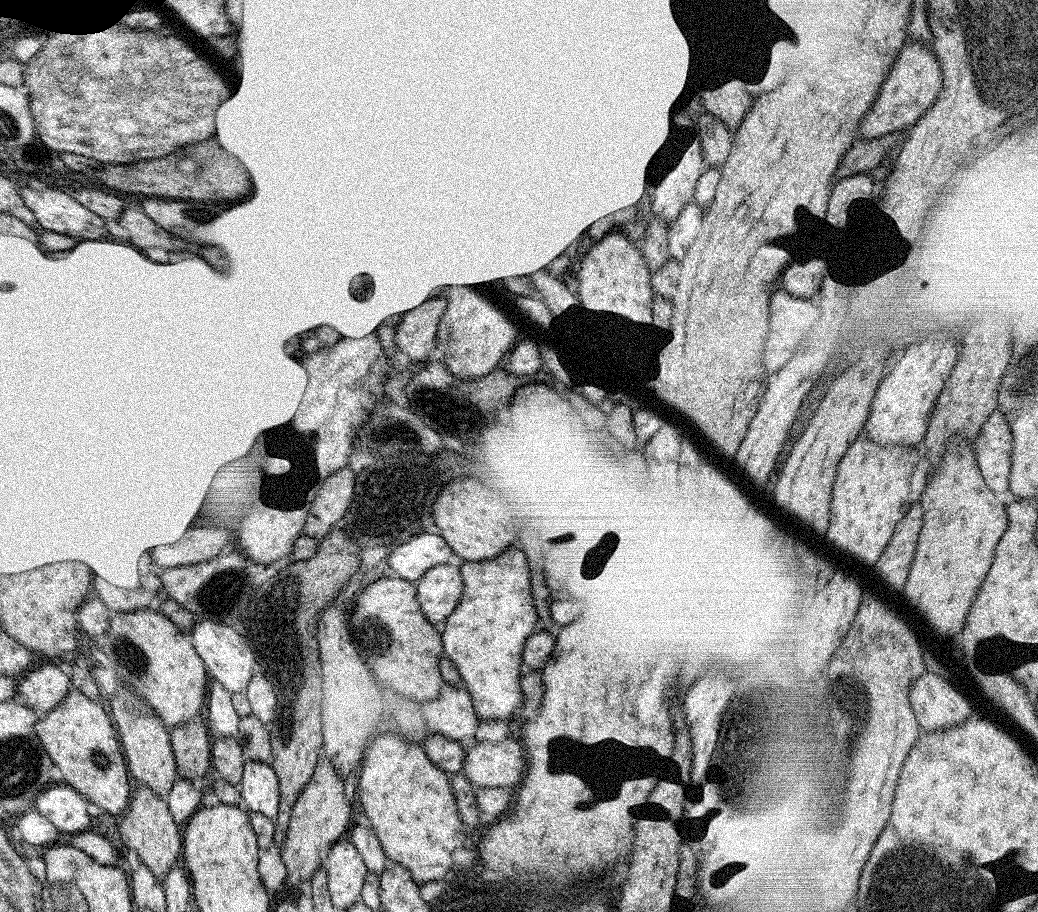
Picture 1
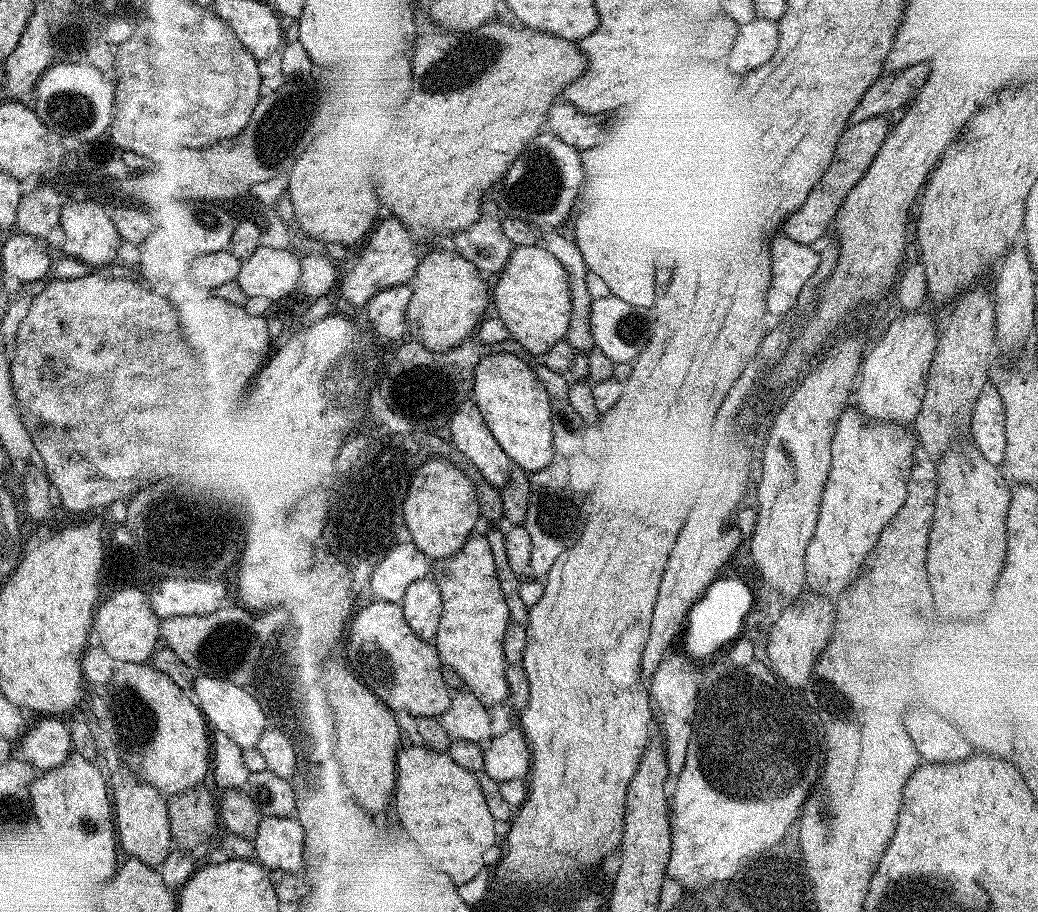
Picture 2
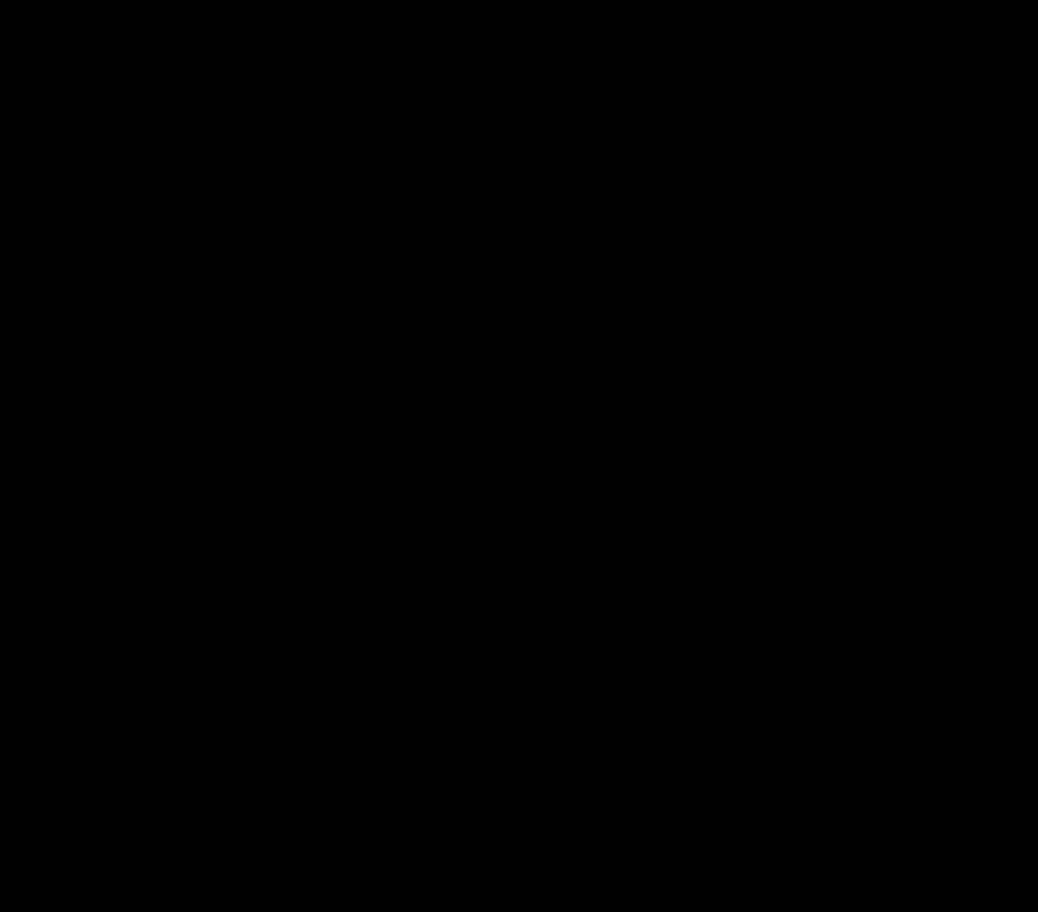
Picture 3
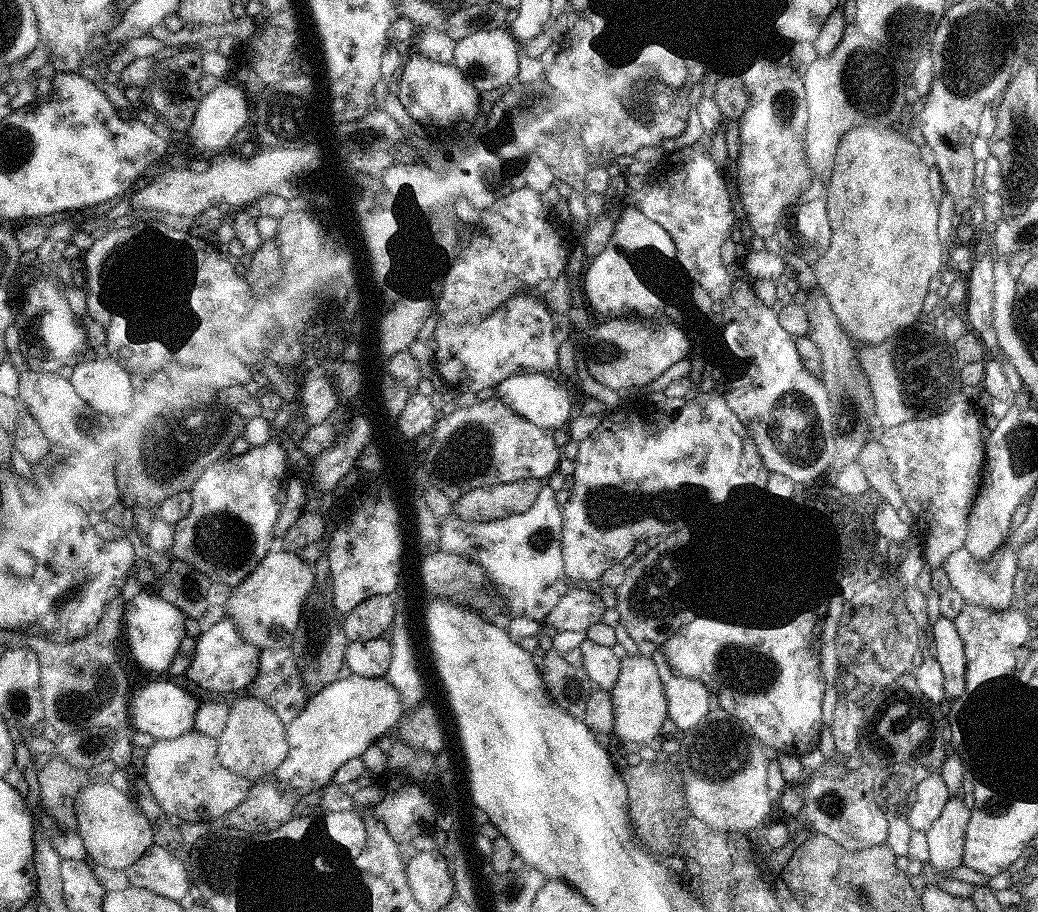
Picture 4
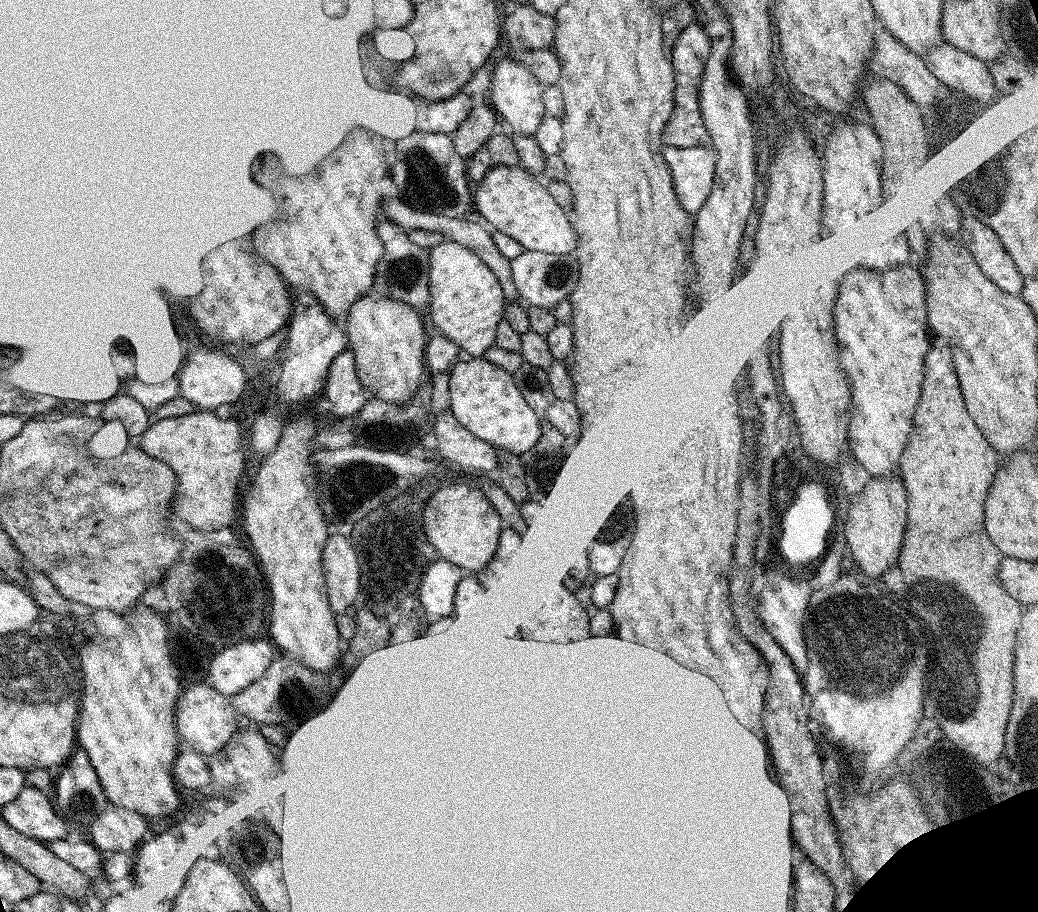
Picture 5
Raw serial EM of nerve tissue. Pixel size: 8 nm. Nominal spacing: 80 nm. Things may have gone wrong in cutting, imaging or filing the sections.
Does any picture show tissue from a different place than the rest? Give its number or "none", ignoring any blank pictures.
4

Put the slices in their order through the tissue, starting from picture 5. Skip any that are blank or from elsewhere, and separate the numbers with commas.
5, 1, 2

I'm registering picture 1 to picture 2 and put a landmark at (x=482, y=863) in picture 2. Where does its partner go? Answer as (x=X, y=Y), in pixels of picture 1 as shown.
(x=442, y=865)

